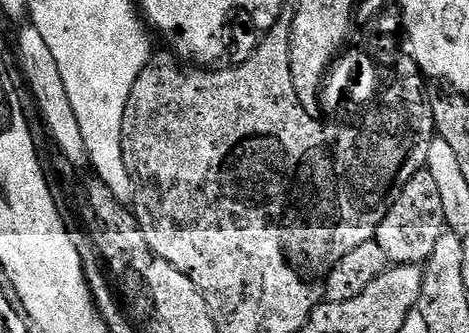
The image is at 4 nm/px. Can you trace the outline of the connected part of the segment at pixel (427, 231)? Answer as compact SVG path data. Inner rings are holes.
M424 168L417 172L417 176L413 176L413 180L409 180L409 184L405 184L401 196L397 196L385 220L381 220L373 240L381 248L381 252L385 252L388 263L396 266L414 266L426 262L429 256L433 256L433 247L437 240L441 240L446 230L445 207L441 204L437 183Z

